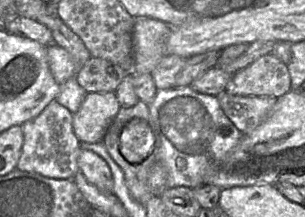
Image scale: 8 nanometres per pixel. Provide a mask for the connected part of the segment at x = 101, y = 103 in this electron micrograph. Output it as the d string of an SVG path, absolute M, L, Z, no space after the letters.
M115 92L87 93L79 110L73 114L73 130L80 142L101 142L121 105Z

